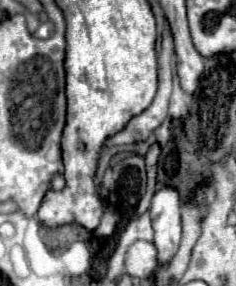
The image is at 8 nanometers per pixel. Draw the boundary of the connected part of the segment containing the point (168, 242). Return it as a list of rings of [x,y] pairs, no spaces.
[[[162,188],[154,194],[150,204],[150,220],[154,228],[154,246],[158,250],[158,268],[168,264],[178,250],[182,220],[182,202],[176,190]]]

